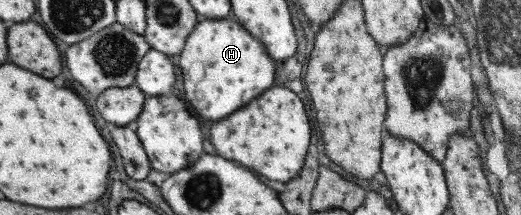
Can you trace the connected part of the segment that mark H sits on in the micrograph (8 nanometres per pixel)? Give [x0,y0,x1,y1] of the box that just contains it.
[178,18,274,122]

